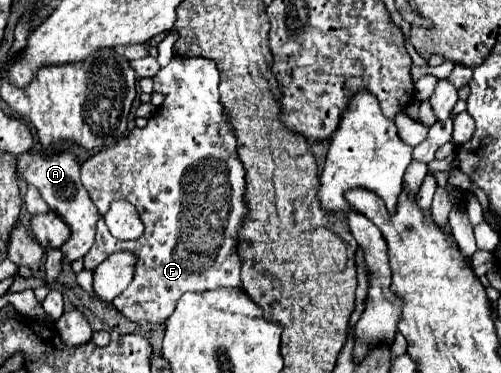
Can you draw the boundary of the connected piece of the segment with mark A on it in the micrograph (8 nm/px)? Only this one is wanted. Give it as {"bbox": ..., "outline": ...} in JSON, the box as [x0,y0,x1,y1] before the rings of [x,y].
{"bbox":[17,150,99,260],"outline":[[[45,150],[43,152],[25,152],[25,156],[17,158],[17,176],[25,184],[35,186],[39,190],[39,194],[43,196],[43,200],[49,204],[49,208],[71,228],[71,238],[61,248],[63,256],[69,260],[83,258],[89,252],[89,248],[93,246],[95,224],[99,220],[99,212],[97,212],[95,204],[91,202],[85,186],[81,184],[79,160],[75,156],[75,152],[71,152],[71,150],[63,150],[57,154],[49,154]]]}

